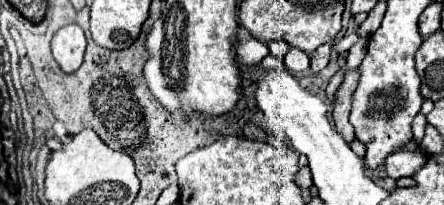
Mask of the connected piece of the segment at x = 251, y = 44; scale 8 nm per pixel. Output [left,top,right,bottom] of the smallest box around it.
[236,37,270,67]

